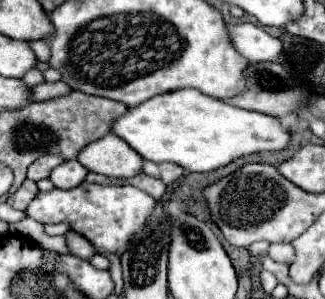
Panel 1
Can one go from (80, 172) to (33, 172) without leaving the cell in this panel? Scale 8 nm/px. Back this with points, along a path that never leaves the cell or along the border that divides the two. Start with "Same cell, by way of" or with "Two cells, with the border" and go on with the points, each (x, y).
Two cells, with the border (49, 178), (50, 174), (52, 173), (52, 170), (54, 170), (56, 166), (59, 166), (60, 164), (63, 164), (67, 161)

